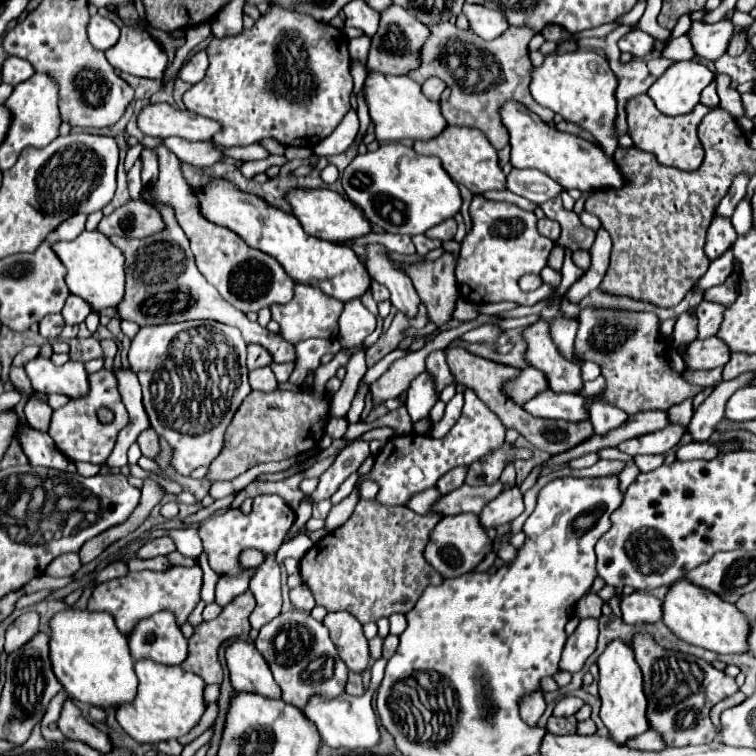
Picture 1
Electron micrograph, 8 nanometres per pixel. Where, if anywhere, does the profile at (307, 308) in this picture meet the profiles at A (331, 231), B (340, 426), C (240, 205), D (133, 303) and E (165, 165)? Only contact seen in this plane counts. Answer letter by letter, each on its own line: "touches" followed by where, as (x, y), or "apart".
A: apart
B: apart
C: touches (321, 290)
D: touches (286, 340)
E: touches (287, 301)

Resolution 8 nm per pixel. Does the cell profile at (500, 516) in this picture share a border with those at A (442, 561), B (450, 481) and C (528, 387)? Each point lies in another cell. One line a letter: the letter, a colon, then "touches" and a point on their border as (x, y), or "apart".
A: touches (480, 523)
B: apart
C: apart

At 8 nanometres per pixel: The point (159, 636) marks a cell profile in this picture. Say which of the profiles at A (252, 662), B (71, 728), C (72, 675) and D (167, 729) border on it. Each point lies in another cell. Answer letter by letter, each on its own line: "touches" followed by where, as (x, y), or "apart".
A: apart
B: apart
C: touches (129, 649)
D: touches (158, 662)

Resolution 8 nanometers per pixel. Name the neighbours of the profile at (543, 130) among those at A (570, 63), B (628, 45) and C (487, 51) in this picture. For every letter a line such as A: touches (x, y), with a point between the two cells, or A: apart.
A: touches (604, 152)
B: apart
C: touches (526, 107)

